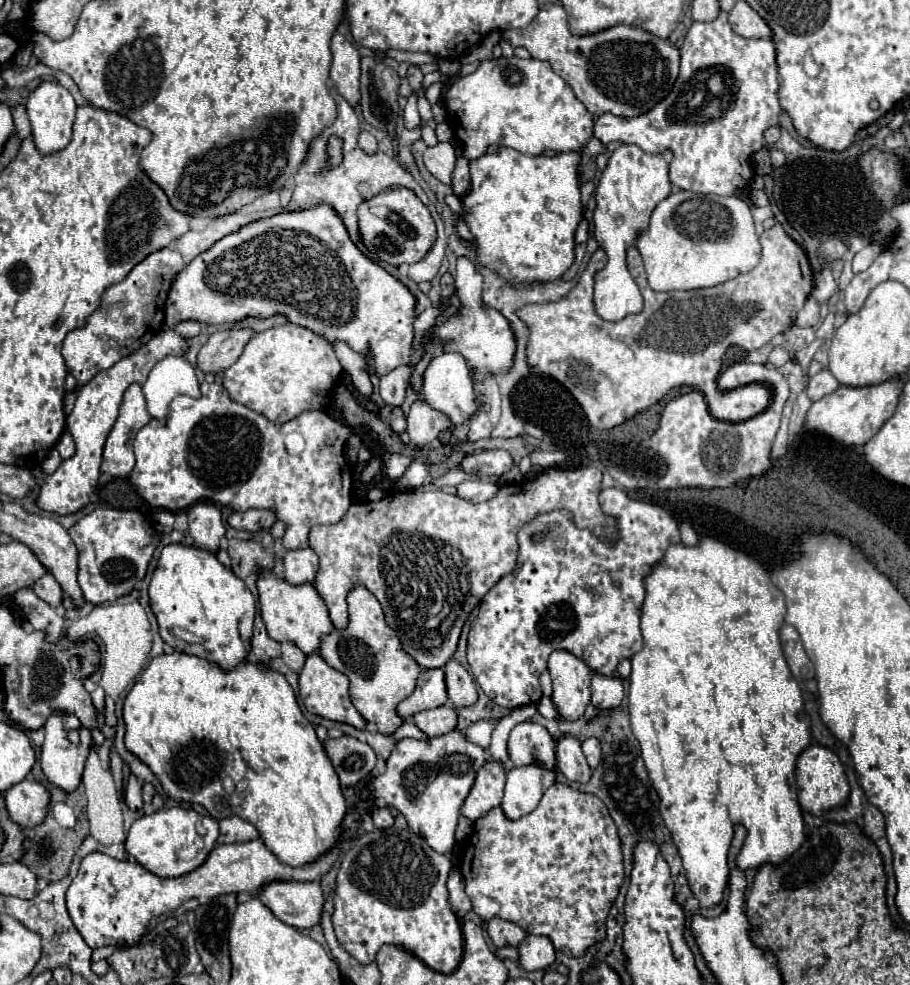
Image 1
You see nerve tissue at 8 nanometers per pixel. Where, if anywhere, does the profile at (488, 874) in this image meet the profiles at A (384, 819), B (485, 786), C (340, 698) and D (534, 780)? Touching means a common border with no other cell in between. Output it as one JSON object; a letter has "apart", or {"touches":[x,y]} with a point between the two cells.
{"A":"apart","B":{"touches":[486,813]},"C":"apart","D":{"touches":[526,813]}}

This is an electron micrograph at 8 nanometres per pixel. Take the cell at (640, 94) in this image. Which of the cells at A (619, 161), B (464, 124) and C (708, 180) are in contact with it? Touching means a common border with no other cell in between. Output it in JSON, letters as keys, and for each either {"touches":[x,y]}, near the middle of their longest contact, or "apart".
{"A":"apart","B":{"touches":[565,83]},"C":{"touches":[656,103]}}

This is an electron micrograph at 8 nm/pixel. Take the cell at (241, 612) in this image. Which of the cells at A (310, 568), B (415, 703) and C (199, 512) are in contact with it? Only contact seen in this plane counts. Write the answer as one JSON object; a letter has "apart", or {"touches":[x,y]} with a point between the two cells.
{"A":"apart","B":"apart","C":{"touches":[204,548]}}

